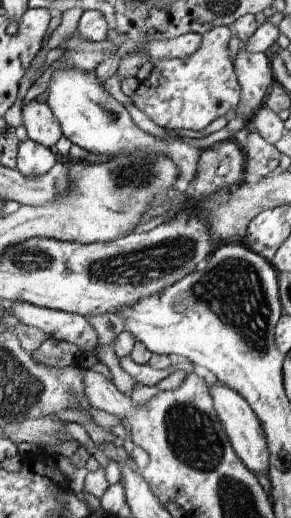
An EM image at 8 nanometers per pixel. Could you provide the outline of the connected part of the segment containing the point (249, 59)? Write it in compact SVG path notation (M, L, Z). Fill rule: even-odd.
M240 48L234 61L234 68L242 91L241 103L236 113L231 112L228 116L220 116L202 131L217 132L226 127L232 117L250 119L254 112L263 105L274 80L270 63L264 52L250 53Z

